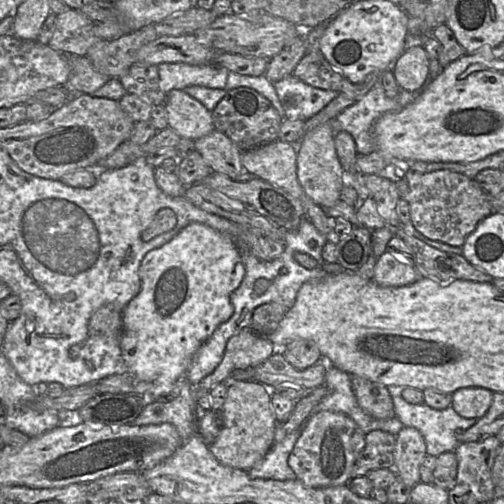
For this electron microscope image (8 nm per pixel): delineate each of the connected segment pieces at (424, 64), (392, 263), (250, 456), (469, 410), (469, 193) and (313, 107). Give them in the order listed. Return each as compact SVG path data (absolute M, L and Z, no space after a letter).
M423 46L404 51L393 67L393 75L402 90L416 91L428 79L430 59Z
M385 251L378 257L373 280L383 287L401 287L419 279L415 267L402 262L395 255Z
M225 381L227 396L220 410L220 432L209 451L223 465L249 471L258 465L274 444L277 420L271 407L269 388L257 381Z
M481 387L461 388L452 394L451 406L461 417L478 420L489 410L493 394Z
M435 170L427 173L407 171L396 181L401 198L410 206L411 222L427 238L459 247L477 225L493 212L481 185L461 173L451 170Z
M294 75L274 84L287 120L307 121L338 96L338 92L313 87Z

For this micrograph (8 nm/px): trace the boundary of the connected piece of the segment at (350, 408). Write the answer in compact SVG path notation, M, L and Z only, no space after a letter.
M332 366L326 368L325 383L327 394L312 409L311 415L321 411L343 413L351 418L366 435L374 430L382 430L396 436L404 427L396 418L375 419L365 413L357 403L349 374Z

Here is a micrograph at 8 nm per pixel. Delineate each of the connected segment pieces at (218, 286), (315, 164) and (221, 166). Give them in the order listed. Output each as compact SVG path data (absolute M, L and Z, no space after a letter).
M192 222L168 243L150 250L141 261L141 289L122 313L120 350L128 371L138 379L152 384L151 399L165 399L176 382L186 376L191 359L215 329L234 312L231 294L245 276L245 265L232 238L210 226Z
M333 120L305 133L297 152L297 175L306 194L323 209L329 208L341 200L344 169L336 153Z
M214 130L210 134L195 140L198 151L214 172L239 180L249 171L242 164L242 151L222 132Z

